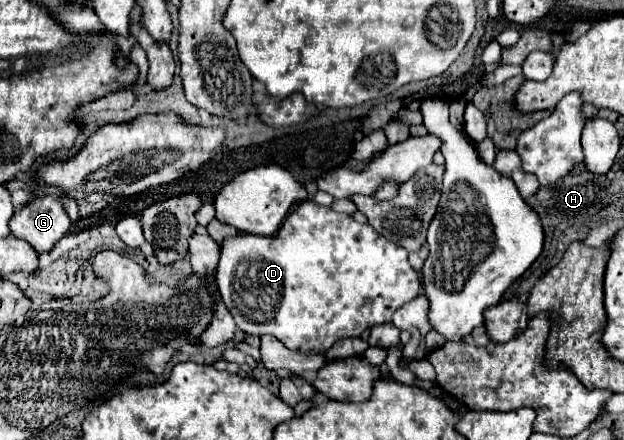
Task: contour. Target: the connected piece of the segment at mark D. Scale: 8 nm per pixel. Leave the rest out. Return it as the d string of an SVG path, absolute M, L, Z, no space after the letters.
M315 202L299 204L275 236L237 234L223 240L215 282L235 324L245 334L271 334L287 348L303 352L327 352L337 340L361 336L377 324L391 322L393 312L417 298L421 288L419 274L407 262L407 250L403 246L389 242L369 224L359 224L351 216Z

